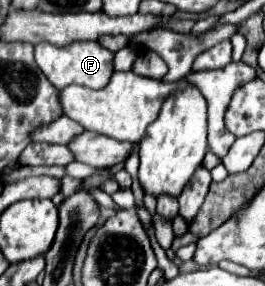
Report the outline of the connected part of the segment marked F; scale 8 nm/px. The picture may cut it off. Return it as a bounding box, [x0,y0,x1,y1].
[35,42,115,90]

